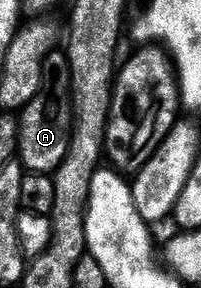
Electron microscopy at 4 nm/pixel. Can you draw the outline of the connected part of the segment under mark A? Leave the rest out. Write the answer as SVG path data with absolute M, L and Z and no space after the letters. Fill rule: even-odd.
M63 52L50 54L43 65L43 87L25 107L19 118L19 152L24 167L37 174L51 174L65 160L75 121L75 102L71 99L71 66Z

